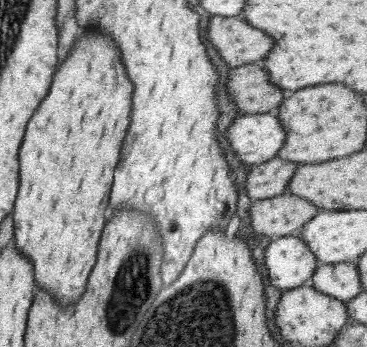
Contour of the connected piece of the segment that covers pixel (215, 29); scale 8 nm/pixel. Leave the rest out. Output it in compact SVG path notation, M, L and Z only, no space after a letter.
M243 16L210 17L207 22L207 42L231 69L261 63L261 58L265 58L273 48L269 35L251 26Z

